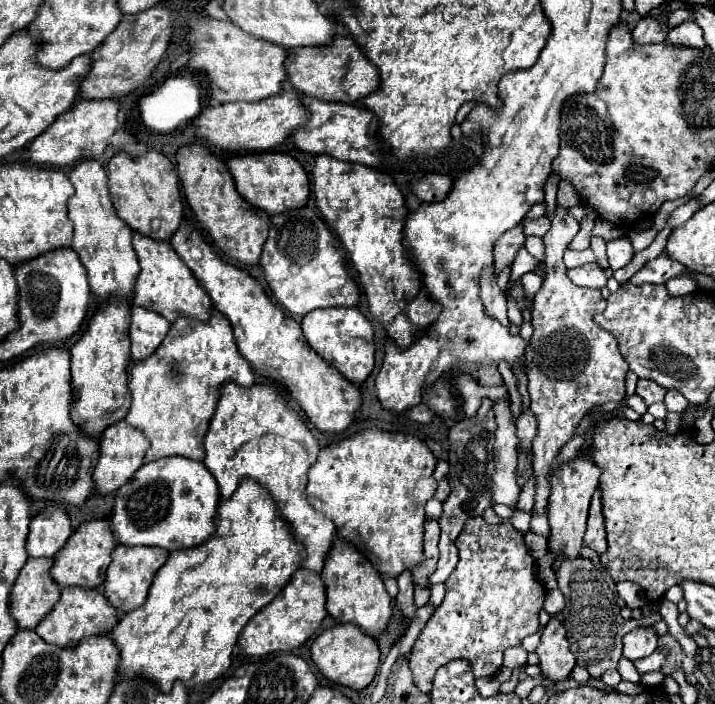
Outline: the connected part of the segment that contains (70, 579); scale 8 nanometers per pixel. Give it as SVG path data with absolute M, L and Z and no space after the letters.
M105 518L87 520L71 534L71 538L65 542L63 550L59 550L59 554L55 554L55 564L51 568L51 576L61 588L67 588L67 586L99 588L105 580L105 572L111 562L113 548L115 548L115 538L111 534L109 522Z

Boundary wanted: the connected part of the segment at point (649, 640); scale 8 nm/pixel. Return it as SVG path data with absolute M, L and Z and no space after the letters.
M637 628L623 636L623 656L631 662L637 662L657 648L657 634L653 628Z

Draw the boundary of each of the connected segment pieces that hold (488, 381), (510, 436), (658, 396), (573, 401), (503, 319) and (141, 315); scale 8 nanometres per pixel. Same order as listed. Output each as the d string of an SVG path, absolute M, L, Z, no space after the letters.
M481 366L479 368L479 384L481 386L497 386L501 380L497 366Z
M509 396L493 400L493 412L497 420L495 430L495 446L493 446L493 462L495 462L495 474L493 474L493 502L505 504L515 508L521 488L517 486L517 430L513 422L511 412L511 400Z
M639 380L639 382L637 382L637 390L635 390L635 394L641 396L647 406L649 406L649 404L655 404L655 402L663 402L665 392L667 392L667 390L661 388L659 384L655 384L653 380Z
M557 206L551 220L549 232L543 236L545 242L545 266L547 266L547 278L537 292L533 300L533 336L531 344L527 346L527 378L529 378L529 396L531 396L531 410L537 416L537 436L533 442L533 476L535 476L535 508L533 514L545 514L547 510L547 498L549 498L549 466L557 458L559 450L571 440L575 428L583 420L585 414L589 414L595 406L601 406L605 402L619 402L625 398L625 374L629 370L627 362L623 360L617 340L611 332L601 330L593 322L593 312L605 310L605 300L599 290L591 288L579 288L567 278L567 268L563 264L563 252L567 250L573 236L579 232L579 222L571 216L569 208Z
M487 268L487 270L481 272L481 300L483 300L485 308L487 308L487 314L495 316L503 326L509 326L505 292L497 286L493 268Z
M133 306L131 308L131 326L129 326L129 340L131 340L131 356L133 360L143 360L155 352L161 344L165 334L169 332L169 322L147 310Z

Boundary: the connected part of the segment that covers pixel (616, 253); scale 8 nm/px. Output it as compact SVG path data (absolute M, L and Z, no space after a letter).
M627 237L609 241L606 248L609 266L613 270L629 264L635 254L631 241Z

